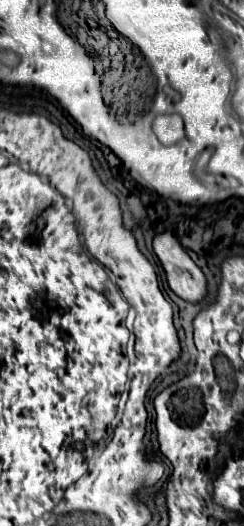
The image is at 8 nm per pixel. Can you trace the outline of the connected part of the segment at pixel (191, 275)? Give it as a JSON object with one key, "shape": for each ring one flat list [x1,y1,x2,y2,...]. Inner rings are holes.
{"shape":[[165,230,153,238,153,252,157,254,169,288,189,302,199,302,207,292,207,282,201,268,189,258,173,232]]}

